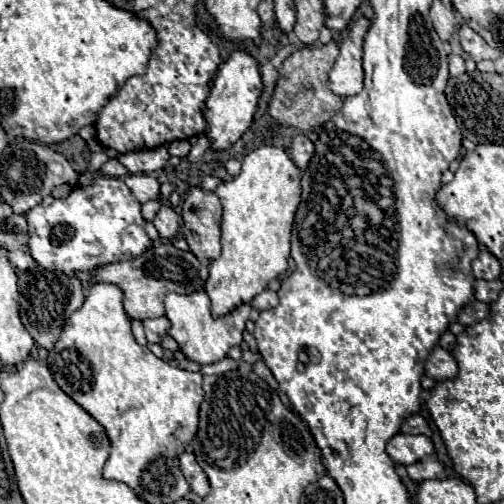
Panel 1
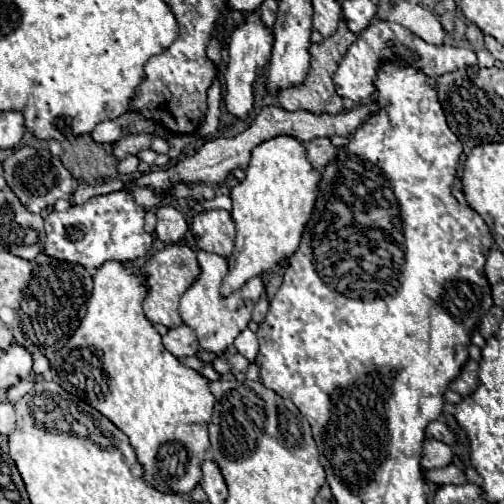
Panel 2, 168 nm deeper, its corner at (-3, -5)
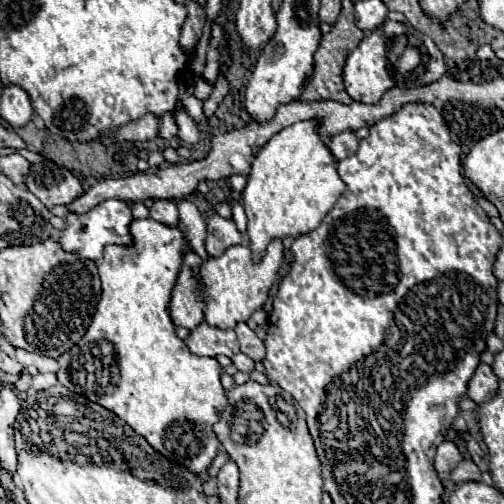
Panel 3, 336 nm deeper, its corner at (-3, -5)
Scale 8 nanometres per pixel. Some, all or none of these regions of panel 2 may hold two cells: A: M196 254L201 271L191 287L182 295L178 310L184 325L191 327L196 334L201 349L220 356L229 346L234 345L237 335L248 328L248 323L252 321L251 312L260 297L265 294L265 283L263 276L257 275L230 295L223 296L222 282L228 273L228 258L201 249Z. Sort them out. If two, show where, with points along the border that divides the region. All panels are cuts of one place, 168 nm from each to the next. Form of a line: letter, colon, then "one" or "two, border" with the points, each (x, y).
A: one

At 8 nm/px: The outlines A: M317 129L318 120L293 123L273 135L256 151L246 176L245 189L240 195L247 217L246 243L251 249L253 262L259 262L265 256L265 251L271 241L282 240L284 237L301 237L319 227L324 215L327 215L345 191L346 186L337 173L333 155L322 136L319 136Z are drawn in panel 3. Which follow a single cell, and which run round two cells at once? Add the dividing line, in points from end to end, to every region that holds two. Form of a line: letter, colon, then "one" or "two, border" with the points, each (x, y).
A: one

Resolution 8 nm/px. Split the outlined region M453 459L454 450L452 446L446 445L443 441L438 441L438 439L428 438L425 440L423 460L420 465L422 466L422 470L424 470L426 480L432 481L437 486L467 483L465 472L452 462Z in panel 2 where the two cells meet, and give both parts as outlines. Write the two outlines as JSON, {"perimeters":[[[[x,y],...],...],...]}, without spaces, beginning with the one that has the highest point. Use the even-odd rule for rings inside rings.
{"perimeters":[[[[428,438],[424,441],[423,460],[421,461],[422,470],[433,470],[445,467],[452,463],[454,450],[452,446],[446,445],[438,439]]],[[[453,462],[445,467],[427,470],[424,475],[426,480],[432,481],[437,486],[467,483],[465,472]]]]}

